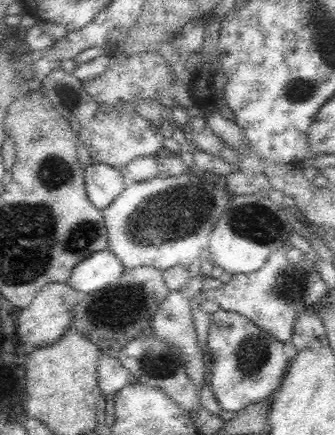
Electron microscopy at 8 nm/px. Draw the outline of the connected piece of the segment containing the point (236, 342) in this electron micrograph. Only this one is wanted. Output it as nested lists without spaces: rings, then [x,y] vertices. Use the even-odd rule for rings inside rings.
[[[224,309],[211,313],[208,333],[207,378],[220,407],[238,413],[247,405],[271,399],[291,365],[291,358],[284,354],[284,342],[270,336],[244,315]]]

